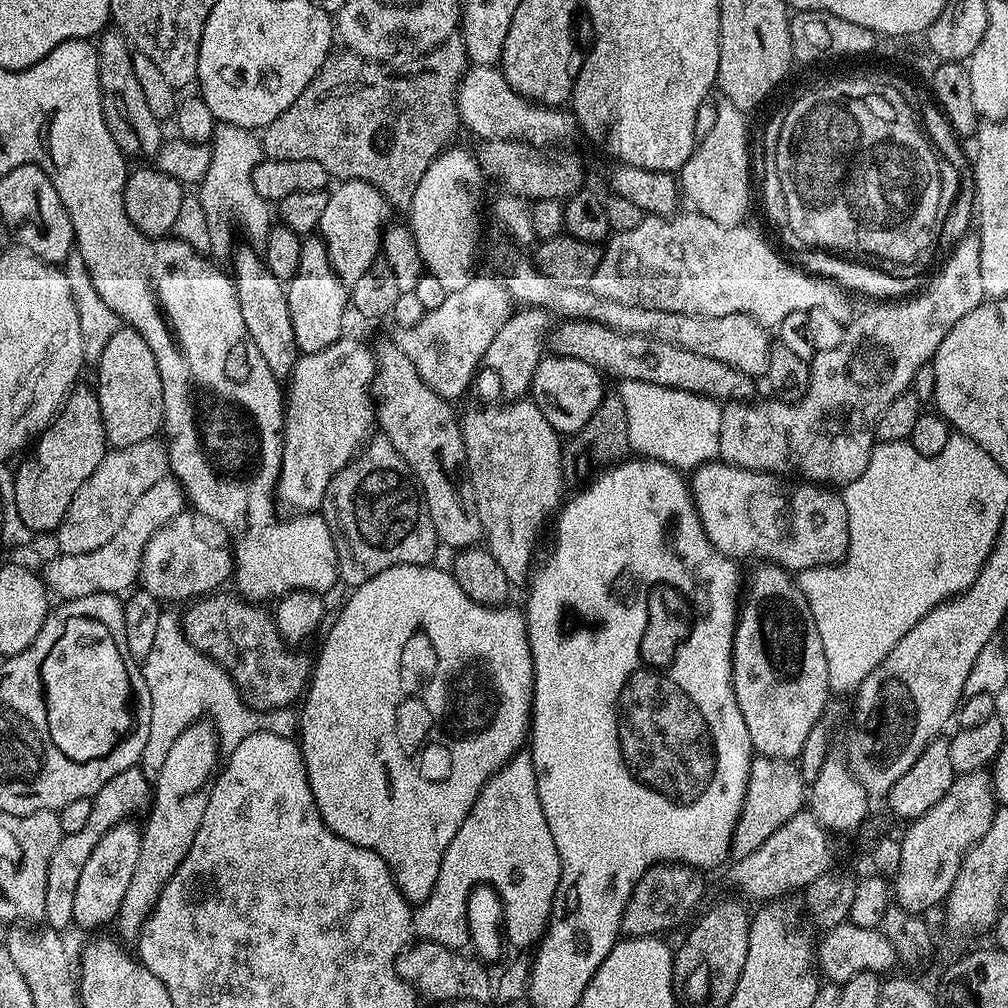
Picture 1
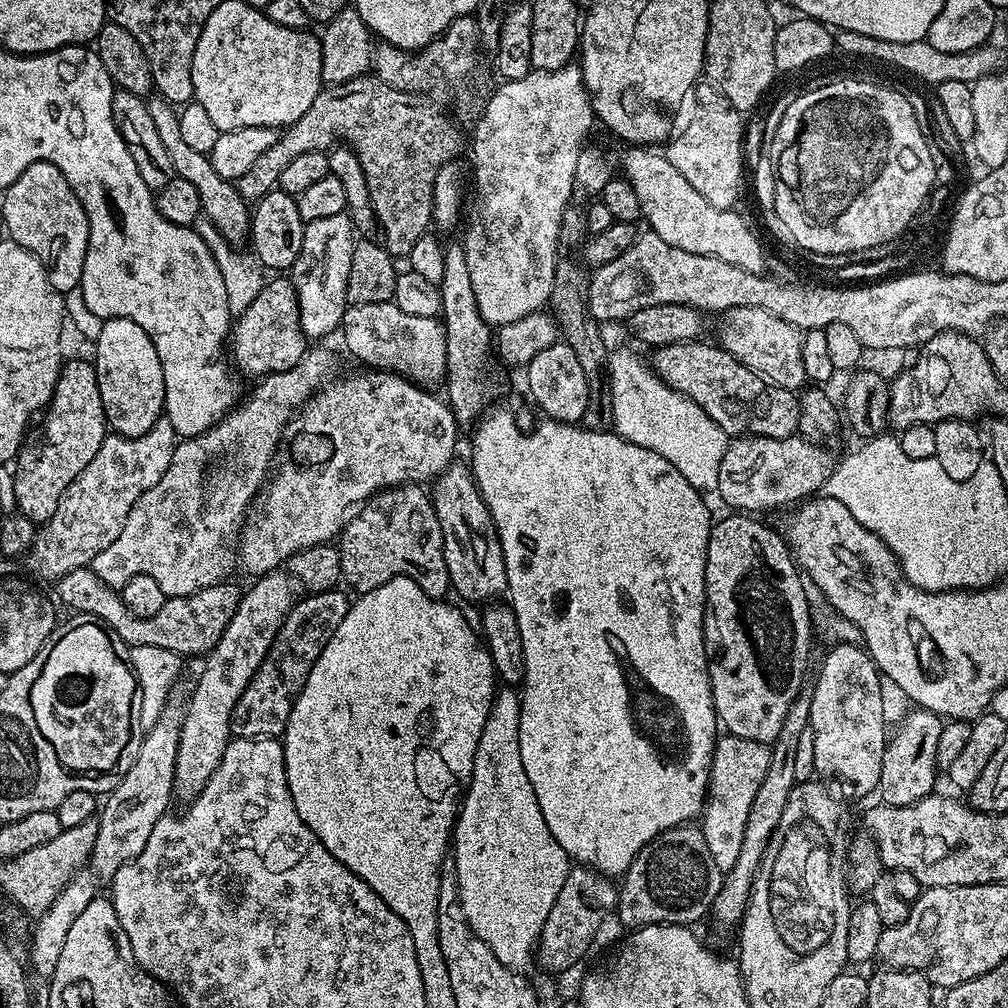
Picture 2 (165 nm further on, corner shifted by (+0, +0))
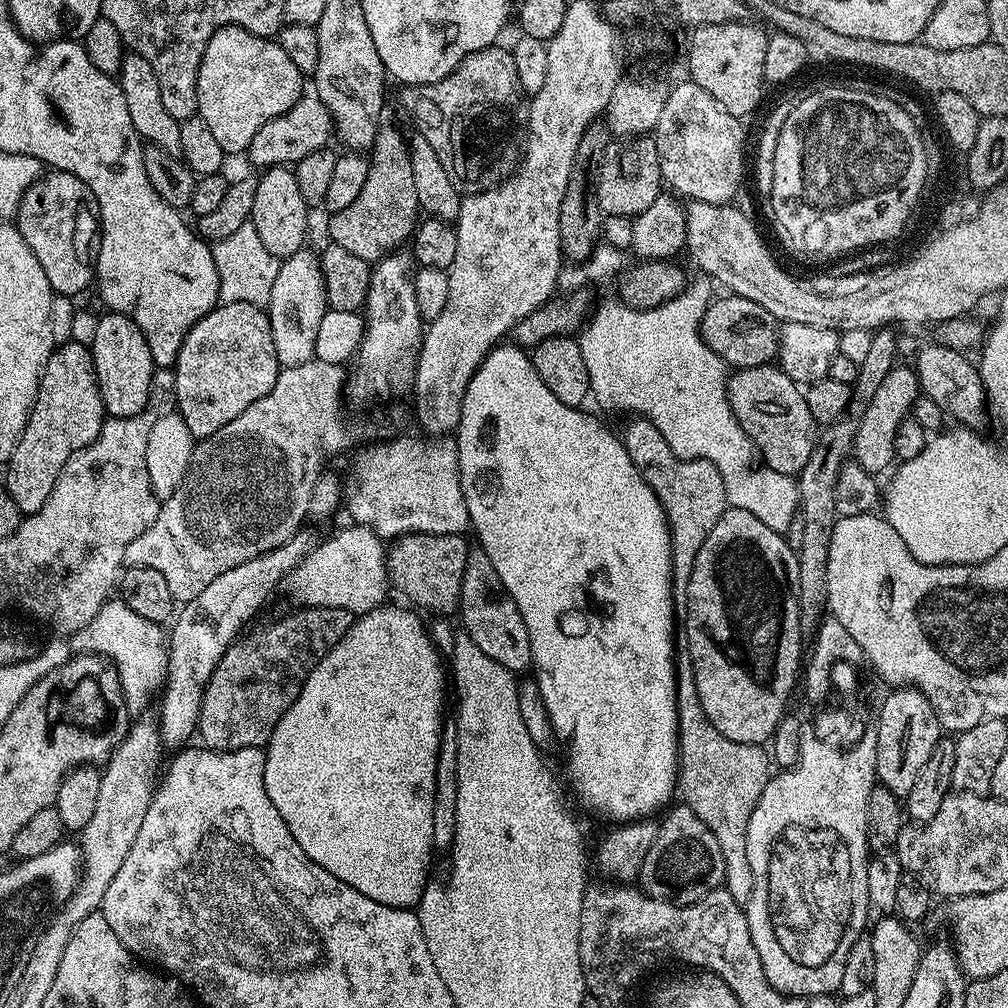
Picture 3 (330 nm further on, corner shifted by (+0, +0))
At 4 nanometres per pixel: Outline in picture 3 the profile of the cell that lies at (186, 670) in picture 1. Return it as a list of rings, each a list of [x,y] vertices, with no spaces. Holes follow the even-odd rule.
[[[109,598],[100,608],[100,612],[94,614],[90,622],[86,622],[86,626],[71,633],[70,648],[76,654],[99,654],[116,667],[120,686],[124,691],[124,704],[132,714],[140,714],[136,712],[142,711],[147,706],[148,695],[152,691],[153,693],[157,691],[158,685],[163,681],[164,673],[168,670],[168,636],[165,629],[161,625],[142,618],[142,614],[134,614],[134,610],[130,610],[130,606],[126,606],[119,598]]]

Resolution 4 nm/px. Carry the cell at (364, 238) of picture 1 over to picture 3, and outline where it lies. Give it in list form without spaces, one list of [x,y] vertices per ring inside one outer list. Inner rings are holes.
[[[308,251],[295,252],[281,263],[266,305],[270,330],[274,334],[274,354],[278,354],[281,368],[302,366],[302,362],[310,362],[315,357],[318,325],[329,309],[319,255]]]

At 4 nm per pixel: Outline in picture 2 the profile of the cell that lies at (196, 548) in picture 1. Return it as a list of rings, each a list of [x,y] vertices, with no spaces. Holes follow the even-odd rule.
[[[393,371],[365,372],[365,376],[344,376],[341,380],[336,378],[325,384],[319,392],[313,392],[304,407],[288,421],[286,432],[292,435],[292,452],[296,456],[305,456],[308,464],[277,467],[256,493],[254,505],[244,517],[238,533],[238,564],[252,578],[277,571],[290,558],[290,554],[298,550],[306,550],[315,544],[327,544],[339,537],[349,519],[348,511],[363,505],[377,492],[409,482],[435,481],[453,463],[458,425],[447,403]]]

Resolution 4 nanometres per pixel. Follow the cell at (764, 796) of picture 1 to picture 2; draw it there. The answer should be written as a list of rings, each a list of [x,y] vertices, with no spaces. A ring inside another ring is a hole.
[[[721,735],[716,741],[712,755],[712,773],[708,783],[708,799],[704,801],[702,813],[702,831],[706,838],[706,847],[714,854],[714,863],[720,872],[734,870],[738,854],[742,851],[742,838],[746,835],[746,818],[750,814],[750,805],[758,795],[758,786],[770,770],[771,747],[750,738]]]

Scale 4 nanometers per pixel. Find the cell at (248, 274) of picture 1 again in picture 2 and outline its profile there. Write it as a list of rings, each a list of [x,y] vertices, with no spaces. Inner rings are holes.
[[[159,94],[149,95],[146,103],[150,110],[150,118],[154,118],[154,126],[158,129],[158,139],[162,142],[162,146],[166,146],[166,155],[170,157],[173,173],[186,178],[186,182],[194,182],[194,187],[198,189],[202,216],[217,228],[218,234],[231,246],[239,246],[243,240],[245,243],[250,236],[249,201],[242,198],[233,181],[222,178],[222,174],[214,170],[209,153],[194,150],[185,142],[178,126],[180,113],[173,105],[163,100]]]

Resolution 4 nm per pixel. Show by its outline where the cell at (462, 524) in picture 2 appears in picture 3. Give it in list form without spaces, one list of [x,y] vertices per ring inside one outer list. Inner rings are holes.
[[[476,546],[469,551],[466,558],[466,570],[462,574],[462,590],[460,591],[460,607],[458,617],[464,623],[463,631],[487,654],[491,660],[498,662],[510,674],[524,674],[532,668],[532,651],[530,650],[530,634],[526,634],[526,622],[522,622],[522,614],[510,598],[506,586],[502,586],[502,578],[498,578],[498,570],[494,570],[494,562],[484,553],[484,549]]]

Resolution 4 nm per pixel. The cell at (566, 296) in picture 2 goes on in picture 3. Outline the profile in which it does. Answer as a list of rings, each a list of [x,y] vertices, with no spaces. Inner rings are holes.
[[[603,119],[595,120],[582,134],[578,150],[574,150],[574,166],[570,166],[570,182],[566,182],[566,194],[562,194],[562,210],[558,214],[560,250],[565,261],[587,261],[598,247],[602,236],[602,213],[596,193],[596,171],[614,137]]]

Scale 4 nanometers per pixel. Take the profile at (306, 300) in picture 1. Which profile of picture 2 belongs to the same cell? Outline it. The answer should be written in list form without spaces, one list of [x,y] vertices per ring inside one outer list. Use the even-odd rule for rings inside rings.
[[[284,278],[284,280],[269,279],[258,296],[254,298],[254,302],[246,307],[245,312],[238,317],[230,328],[231,359],[234,364],[234,359],[236,359],[237,365],[235,364],[235,367],[241,373],[249,372],[250,375],[256,376],[255,378],[263,378],[271,372],[281,372],[282,370],[290,370],[290,366],[298,366],[298,362],[302,362],[302,358],[305,352],[309,351],[309,348],[310,341],[300,325],[296,287],[288,278]]]

